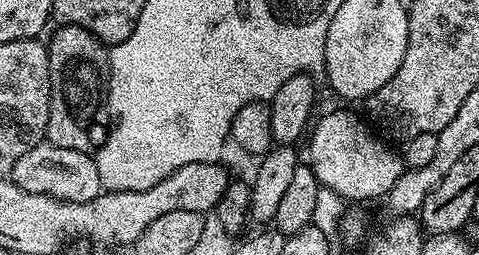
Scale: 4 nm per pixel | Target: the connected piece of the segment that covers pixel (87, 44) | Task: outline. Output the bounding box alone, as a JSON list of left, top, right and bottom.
[46,24,111,153]

